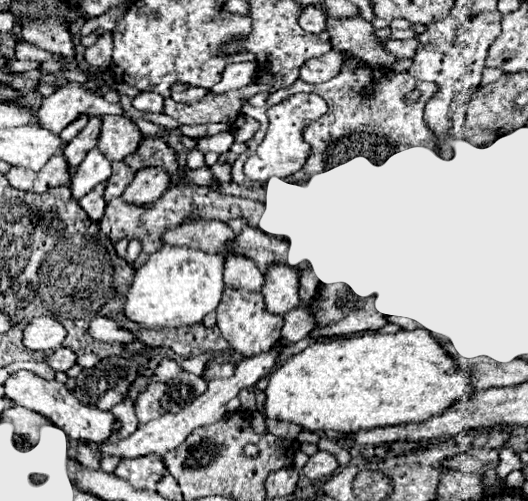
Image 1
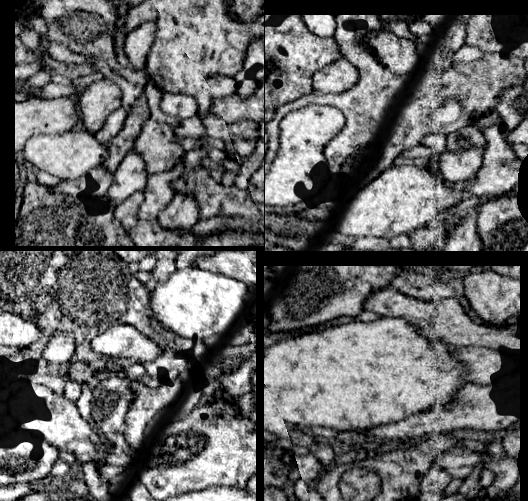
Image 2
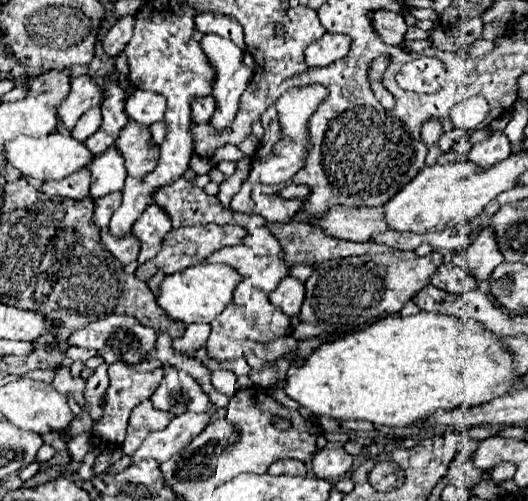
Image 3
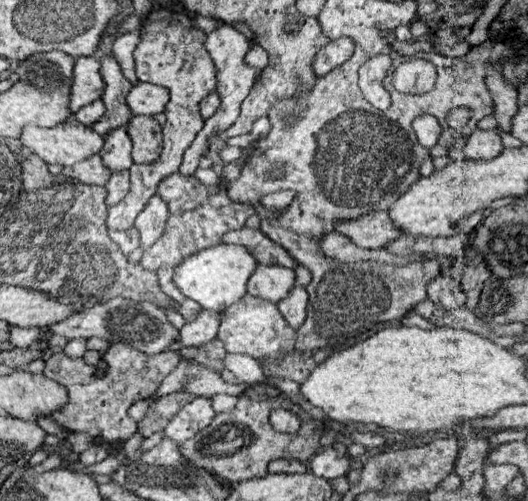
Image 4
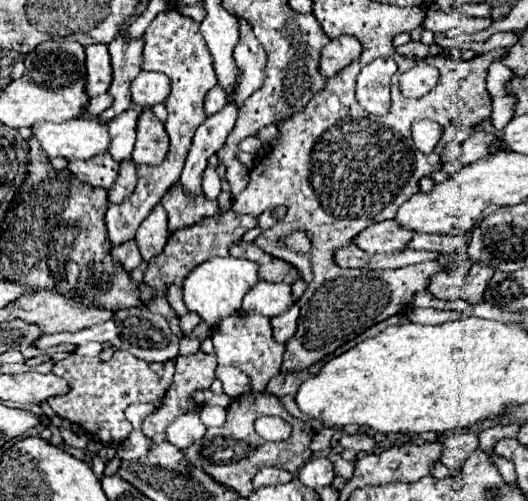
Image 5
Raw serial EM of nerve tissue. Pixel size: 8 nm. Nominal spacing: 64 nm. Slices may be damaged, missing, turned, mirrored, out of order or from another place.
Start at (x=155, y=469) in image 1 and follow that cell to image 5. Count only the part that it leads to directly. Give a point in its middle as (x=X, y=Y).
(x=188, y=495)

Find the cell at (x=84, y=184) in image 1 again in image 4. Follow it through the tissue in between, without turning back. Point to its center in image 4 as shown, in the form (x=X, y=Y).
(x=116, y=154)

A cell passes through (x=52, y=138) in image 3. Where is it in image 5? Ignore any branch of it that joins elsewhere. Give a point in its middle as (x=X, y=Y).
(x=79, y=140)

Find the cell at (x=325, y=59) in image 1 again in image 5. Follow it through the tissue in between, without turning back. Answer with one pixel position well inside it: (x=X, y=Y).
(x=343, y=51)

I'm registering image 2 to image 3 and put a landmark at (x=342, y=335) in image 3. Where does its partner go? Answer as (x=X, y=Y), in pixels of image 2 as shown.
(x=304, y=337)

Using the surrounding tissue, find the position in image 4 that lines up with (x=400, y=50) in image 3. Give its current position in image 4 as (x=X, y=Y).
(x=392, y=54)

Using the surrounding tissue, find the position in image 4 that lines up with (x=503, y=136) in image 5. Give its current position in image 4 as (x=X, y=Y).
(x=502, y=128)

